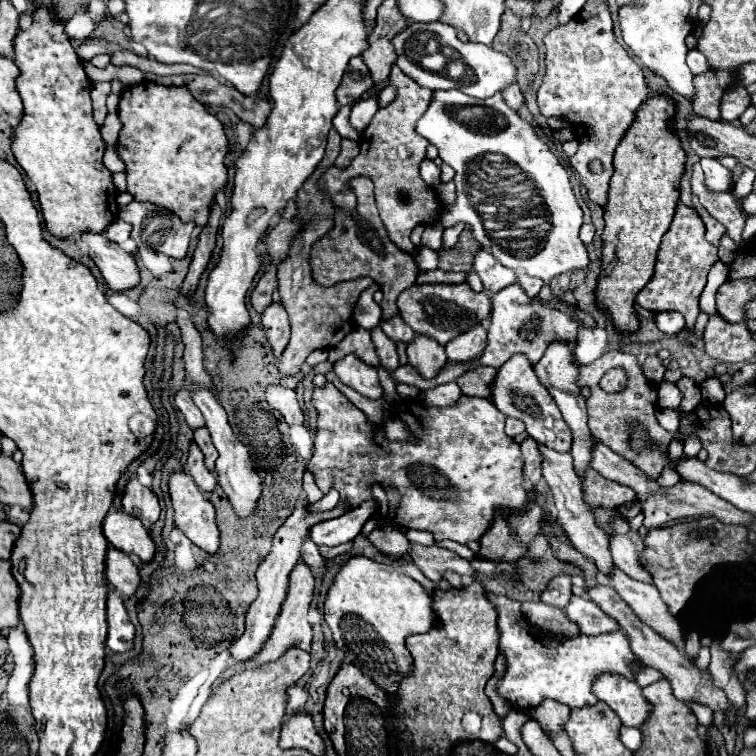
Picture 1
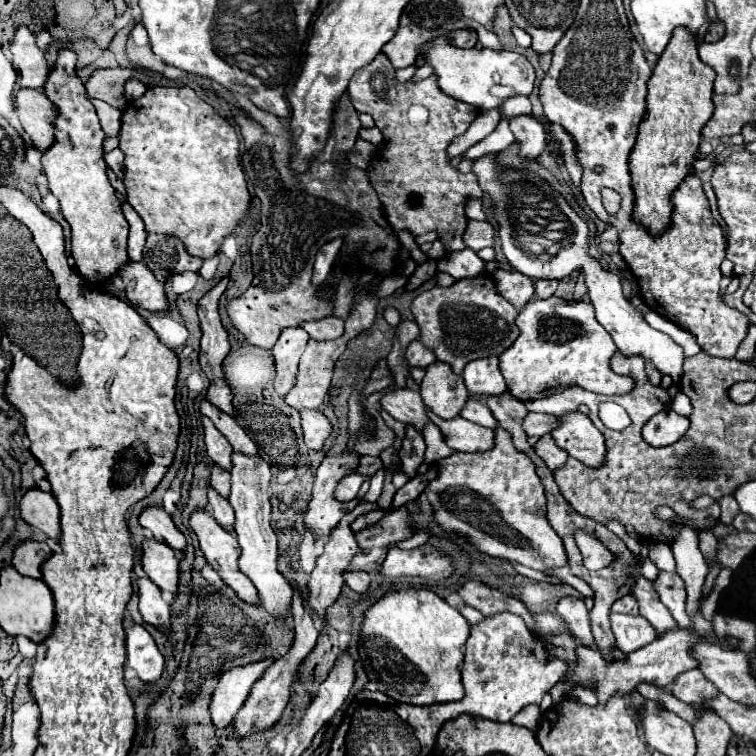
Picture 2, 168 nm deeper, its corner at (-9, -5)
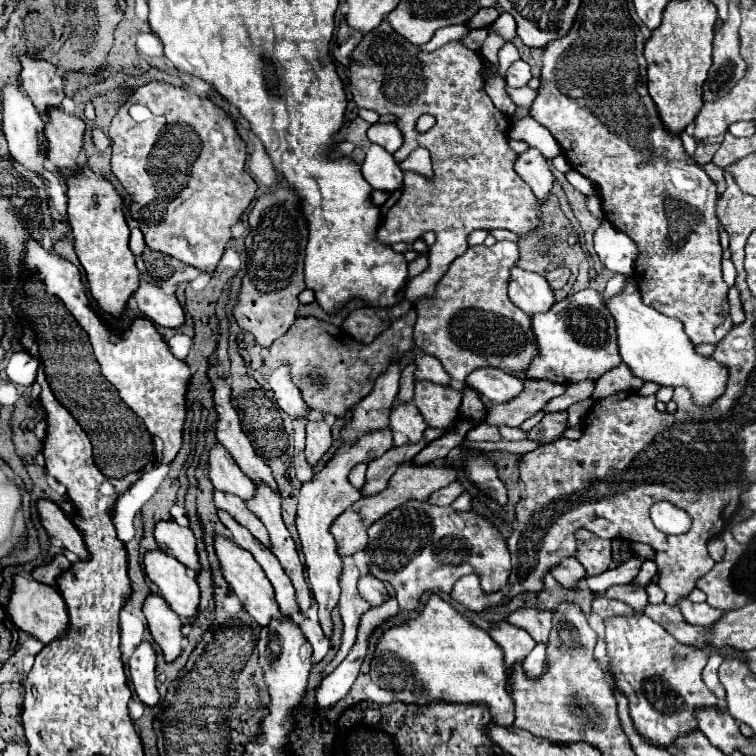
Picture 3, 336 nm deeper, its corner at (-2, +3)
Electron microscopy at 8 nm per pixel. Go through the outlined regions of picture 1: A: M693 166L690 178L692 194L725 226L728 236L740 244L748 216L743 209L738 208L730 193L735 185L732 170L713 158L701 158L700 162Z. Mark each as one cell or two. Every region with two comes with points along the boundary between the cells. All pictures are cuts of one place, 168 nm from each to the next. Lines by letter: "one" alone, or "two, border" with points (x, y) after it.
A: two, border (700, 163), (704, 186), (711, 192), (729, 193)

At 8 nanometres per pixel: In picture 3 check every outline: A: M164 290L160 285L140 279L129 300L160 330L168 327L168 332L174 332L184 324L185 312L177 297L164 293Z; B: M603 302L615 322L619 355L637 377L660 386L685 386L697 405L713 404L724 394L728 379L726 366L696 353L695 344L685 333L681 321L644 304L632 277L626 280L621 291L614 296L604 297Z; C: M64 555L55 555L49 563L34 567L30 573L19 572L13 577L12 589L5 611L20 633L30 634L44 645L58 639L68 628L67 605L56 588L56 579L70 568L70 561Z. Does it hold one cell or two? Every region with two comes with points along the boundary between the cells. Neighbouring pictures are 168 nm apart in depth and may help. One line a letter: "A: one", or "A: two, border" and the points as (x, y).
A: one
B: one
C: two, border (30, 573), (35, 580), (54, 586)

